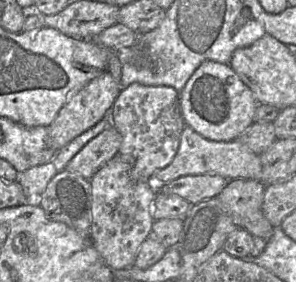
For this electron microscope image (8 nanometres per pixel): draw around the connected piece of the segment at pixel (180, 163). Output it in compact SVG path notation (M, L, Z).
M185 125L177 153L171 163L155 172L153 182L166 184L181 176L215 174L227 180L241 178L261 180L262 166L259 155L252 152L247 146L237 140L212 141L202 137L191 127Z

